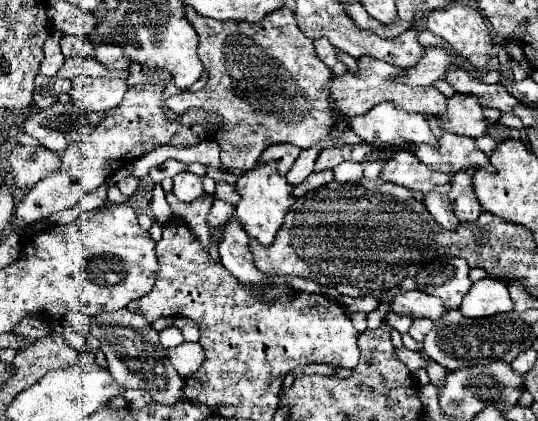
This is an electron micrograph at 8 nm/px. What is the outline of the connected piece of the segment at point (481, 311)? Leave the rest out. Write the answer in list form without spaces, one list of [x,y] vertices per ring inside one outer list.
[[[491,277],[473,283],[461,305],[465,317],[491,317],[505,311],[513,311],[509,289],[505,283]]]

